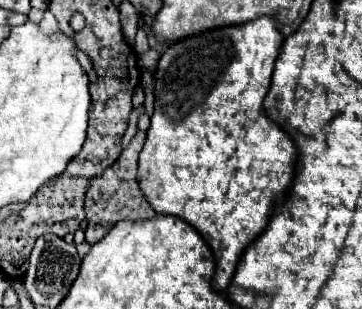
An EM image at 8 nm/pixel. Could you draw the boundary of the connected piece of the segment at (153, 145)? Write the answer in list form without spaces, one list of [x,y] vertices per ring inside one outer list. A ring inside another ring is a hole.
[[[260,16],[258,20],[250,20],[238,26],[222,26],[222,28],[214,28],[214,30],[206,30],[194,36],[186,36],[180,38],[176,42],[172,42],[166,52],[162,54],[160,62],[158,62],[158,70],[154,74],[156,86],[154,86],[154,96],[156,96],[156,106],[154,106],[154,114],[152,114],[152,122],[148,128],[148,138],[146,144],[140,152],[140,164],[138,164],[138,182],[140,188],[146,196],[146,200],[152,204],[152,208],[156,210],[156,214],[172,214],[178,216],[182,220],[186,220],[188,224],[192,224],[200,236],[206,240],[206,244],[210,246],[210,250],[214,252],[216,258],[216,274],[214,274],[214,288],[218,292],[226,292],[230,286],[230,280],[234,276],[236,264],[244,252],[244,248],[256,240],[270,222],[270,216],[274,212],[272,206],[276,206],[278,202],[284,200],[284,194],[290,190],[292,180],[294,180],[294,168],[296,168],[296,160],[298,160],[298,148],[294,144],[294,140],[290,138],[290,134],[276,124],[272,118],[268,118],[268,114],[264,112],[264,98],[270,90],[270,78],[272,78],[272,70],[274,70],[274,62],[280,50],[280,44],[284,42],[282,32],[278,30],[278,20],[274,16]]]

